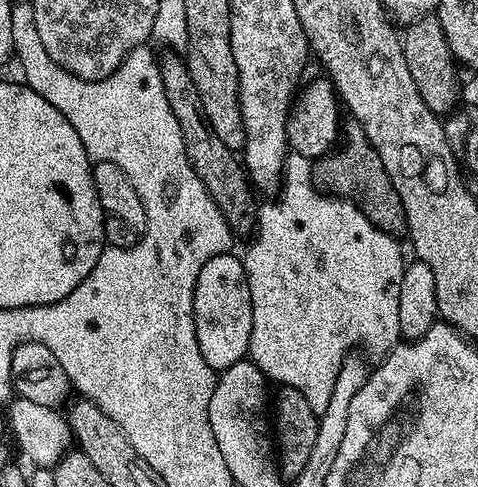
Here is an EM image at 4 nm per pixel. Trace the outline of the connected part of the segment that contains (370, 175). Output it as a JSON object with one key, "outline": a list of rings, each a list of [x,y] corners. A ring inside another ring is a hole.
{"outline":[[[349,118],[343,124],[345,148],[334,147],[332,152],[318,156],[313,160],[313,182],[330,196],[338,196],[340,200],[351,202],[376,228],[383,230],[388,236],[397,238],[406,231],[403,198],[399,198],[399,190],[395,190],[395,182],[391,182],[391,174],[387,174],[383,166],[383,158],[379,158],[379,150],[371,146],[365,137],[358,120]]]}

